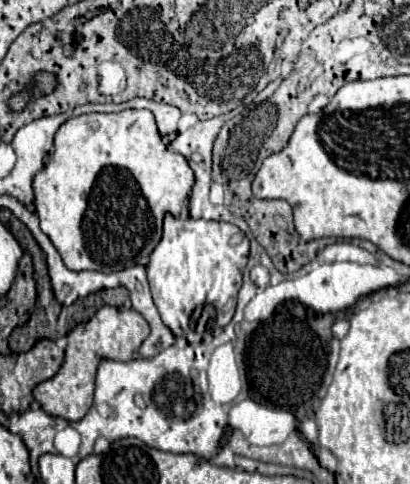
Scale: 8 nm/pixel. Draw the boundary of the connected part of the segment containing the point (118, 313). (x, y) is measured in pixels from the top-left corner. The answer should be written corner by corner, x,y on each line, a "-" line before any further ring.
104,305
102,309
98,309
98,313
88,323
82,323
68,333
66,359
64,359
60,371
52,379
42,381
40,385
34,387
34,399
52,417
62,417
70,423
80,421
92,405
98,363
102,359
114,359
114,361
134,359
134,353
140,349
140,345
148,337
148,333
150,333
150,327
138,311

